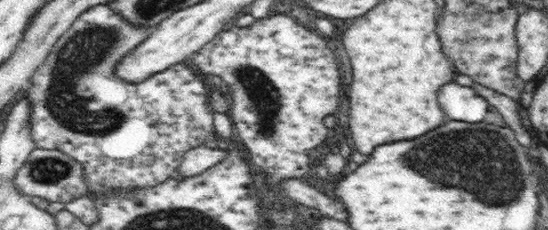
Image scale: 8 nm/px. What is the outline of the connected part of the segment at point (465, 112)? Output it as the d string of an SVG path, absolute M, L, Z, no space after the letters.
M452 81L439 89L438 101L449 120L480 123L488 113L489 103L472 87Z

